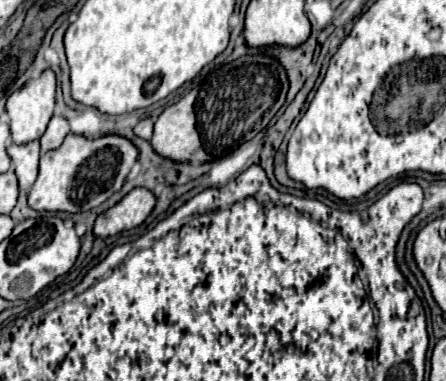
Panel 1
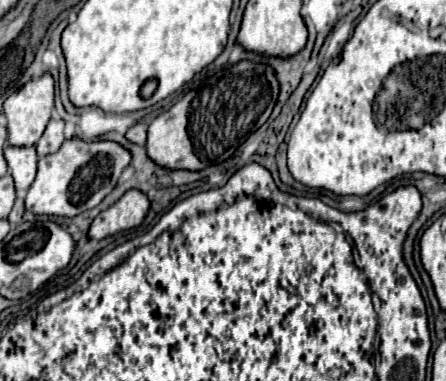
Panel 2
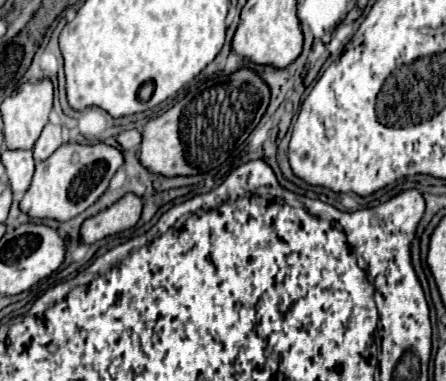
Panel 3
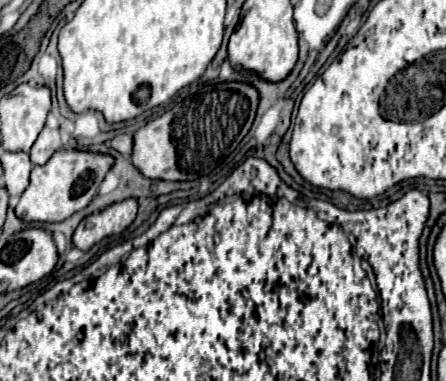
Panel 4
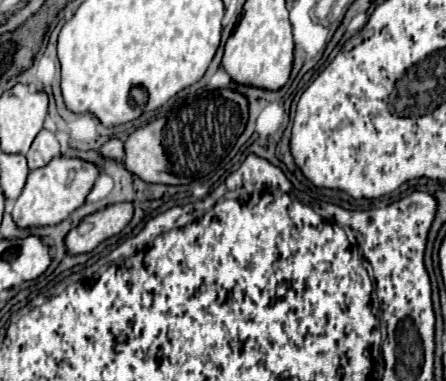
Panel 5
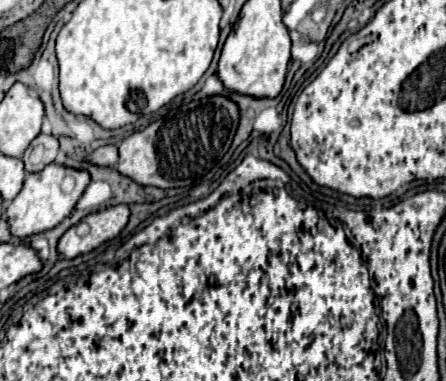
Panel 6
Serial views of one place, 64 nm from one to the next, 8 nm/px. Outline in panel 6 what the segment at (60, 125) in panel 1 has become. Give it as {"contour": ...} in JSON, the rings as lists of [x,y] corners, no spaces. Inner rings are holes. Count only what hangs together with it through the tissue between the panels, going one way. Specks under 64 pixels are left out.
{"contour":[[[38,134],[22,158],[26,164],[26,172],[28,174],[40,172],[44,166],[54,162],[56,154],[58,154],[58,140],[50,134]]]}

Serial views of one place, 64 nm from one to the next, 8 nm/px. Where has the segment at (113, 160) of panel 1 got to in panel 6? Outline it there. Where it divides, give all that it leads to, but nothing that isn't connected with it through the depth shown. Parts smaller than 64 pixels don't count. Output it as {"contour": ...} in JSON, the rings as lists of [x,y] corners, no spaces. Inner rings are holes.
{"contour":[[[48,164],[44,170],[28,174],[20,194],[12,200],[12,204],[6,210],[12,234],[18,238],[26,238],[30,234],[58,226],[74,210],[76,202],[82,198],[88,184],[90,184],[88,170],[76,170],[62,164]]]}

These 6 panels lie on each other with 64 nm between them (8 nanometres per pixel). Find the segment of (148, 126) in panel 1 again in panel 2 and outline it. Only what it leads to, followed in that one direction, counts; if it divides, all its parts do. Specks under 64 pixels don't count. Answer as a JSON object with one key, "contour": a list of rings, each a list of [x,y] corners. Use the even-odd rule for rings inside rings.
{"contour":[[[144,122],[134,124],[134,126],[126,132],[126,138],[132,140],[132,142],[136,142],[136,144],[144,144],[144,142],[146,142],[146,136],[148,136],[148,124],[144,124]]]}

